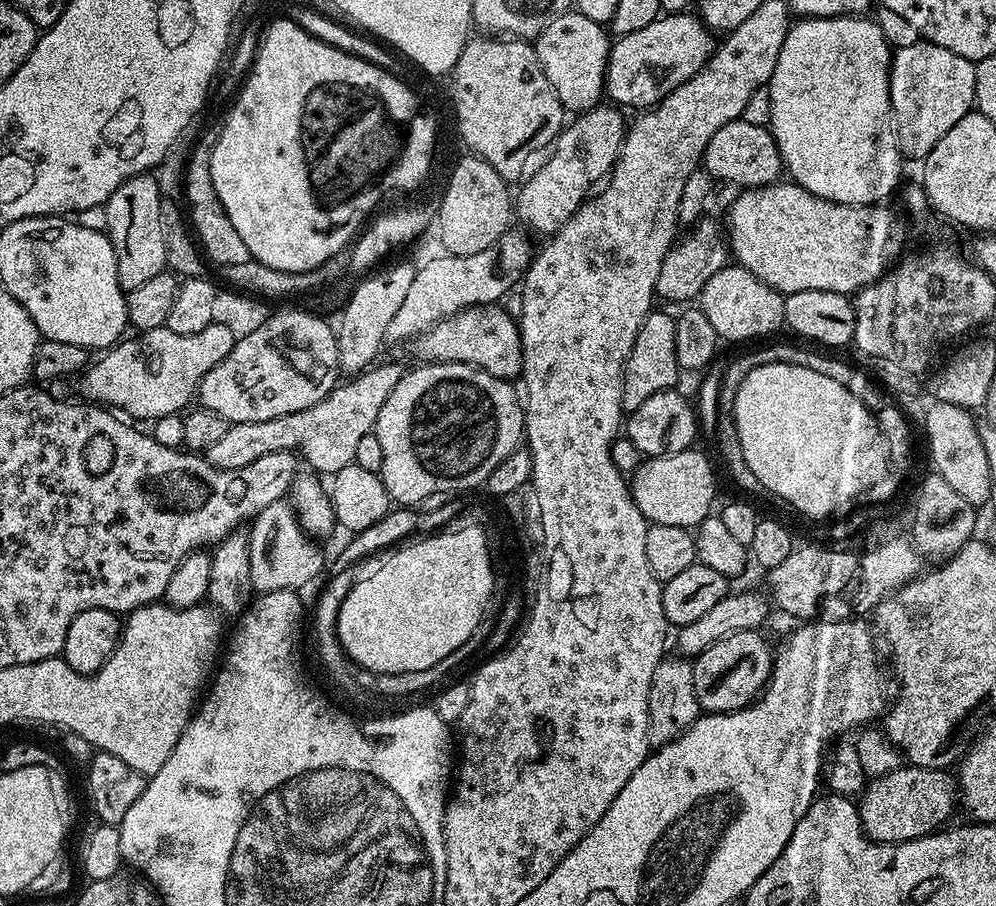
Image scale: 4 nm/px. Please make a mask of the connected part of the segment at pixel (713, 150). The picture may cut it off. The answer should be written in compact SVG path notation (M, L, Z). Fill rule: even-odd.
M742 118L726 122L726 126L722 126L714 138L710 138L702 164L713 181L729 180L737 184L740 190L775 184L785 171L784 160L780 157L780 150L771 131L765 125L746 122Z

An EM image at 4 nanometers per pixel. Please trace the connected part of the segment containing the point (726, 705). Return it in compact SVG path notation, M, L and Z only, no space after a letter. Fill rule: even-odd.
M759 631L730 634L691 661L694 694L705 713L742 710L763 692L772 674L774 652L760 635Z

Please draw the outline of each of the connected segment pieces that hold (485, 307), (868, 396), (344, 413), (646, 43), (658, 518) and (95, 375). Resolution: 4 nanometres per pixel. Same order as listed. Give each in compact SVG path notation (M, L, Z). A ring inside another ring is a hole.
M477 304L475 308L464 308L455 312L447 320L440 320L432 328L421 332L415 337L417 361L435 362L438 364L473 364L475 368L486 370L498 378L511 381L512 376L519 377L524 367L524 347L520 344L519 323L507 312L496 304Z
M772 344L769 348L756 348L753 352L738 357L732 365L729 363L725 367L724 382L720 394L720 410L717 418L718 439L720 438L720 452L724 455L729 470L740 479L742 487L755 489L757 483L750 466L746 466L746 458L742 458L742 446L738 442L738 430L736 429L736 419L732 417L732 407L736 401L738 386L744 381L746 374L750 374L750 370L754 370L763 364L806 366L806 370L818 370L818 374L826 374L826 378L834 378L834 382L842 382L842 386L846 386L846 390L850 390L850 394L854 394L854 398L858 398L867 408L879 410L884 407L886 403L885 393L882 391L881 385L867 371L864 373L862 369L855 368L854 365L847 364L844 360L835 360L832 357L835 355L820 352L811 352L808 348L795 348L792 344ZM823 354L828 356L823 356Z
M379 364L344 382L348 384L341 383L333 388L325 400L306 410L282 414L282 418L270 418L266 422L229 424L225 436L208 448L207 460L222 470L238 470L250 466L250 462L262 458L262 454L295 452L308 459L313 468L309 469L316 474L335 474L342 466L350 466L356 459L362 438L373 435L378 414L382 414L382 406L386 406L386 398L390 398L394 386L398 386L406 371L405 365Z
M687 11L661 14L650 26L611 41L604 91L613 105L647 110L704 69L718 47L718 40L699 15L688 15L692 14Z
M697 450L666 454L645 459L638 466L638 470L631 473L630 487L632 497L638 510L644 515L649 524L662 526L682 526L692 530L697 524L702 523L713 511L712 499L716 496L716 476L712 473L712 464Z
M213 322L206 326L206 330L198 330L198 334L174 334L174 330L165 326L130 336L107 349L97 364L92 362L87 365L86 371L79 377L80 388L84 391L85 401L119 410L125 417L133 416L136 420L147 422L166 418L166 414L183 413L197 399L202 378L206 378L206 374L210 374L210 370L214 370L214 366L218 366L226 354L230 354L238 339L231 327L228 329L220 322Z

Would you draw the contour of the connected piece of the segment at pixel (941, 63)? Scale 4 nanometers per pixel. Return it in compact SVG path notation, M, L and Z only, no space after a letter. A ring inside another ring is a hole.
M921 42L914 46L902 46L892 54L890 78L890 102L892 119L896 126L896 141L900 155L909 161L923 161L925 156L938 146L938 142L961 120L966 113L973 111L976 102L976 65L937 44Z

